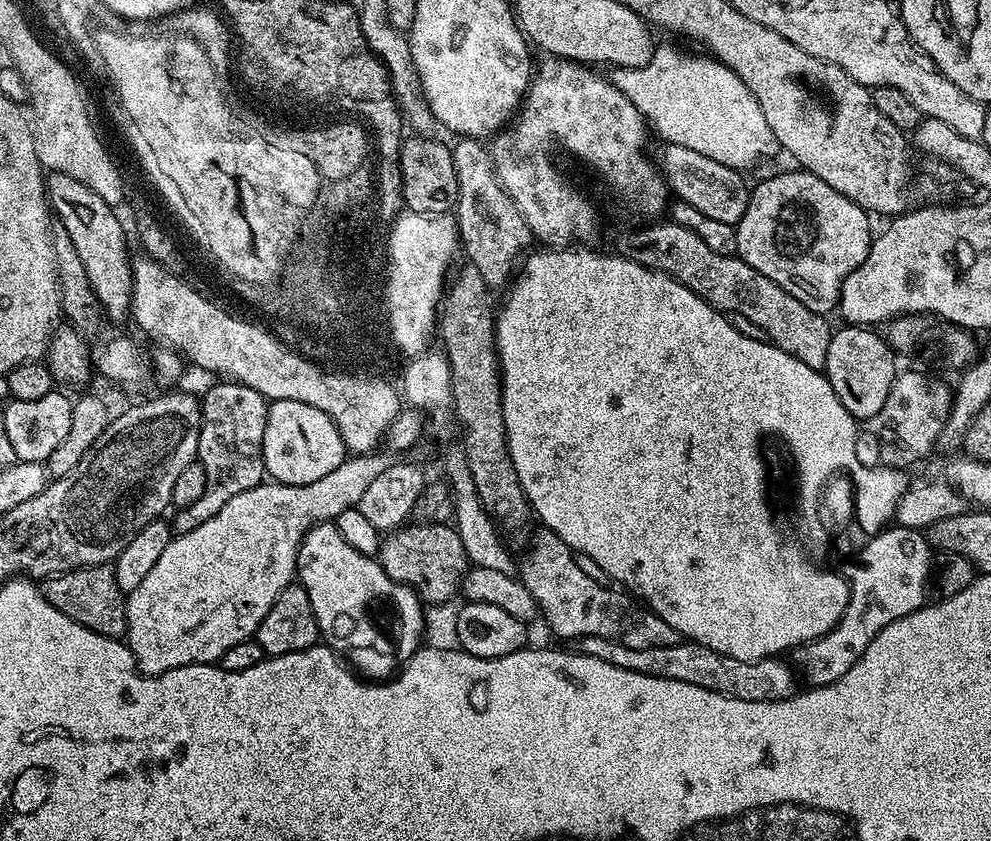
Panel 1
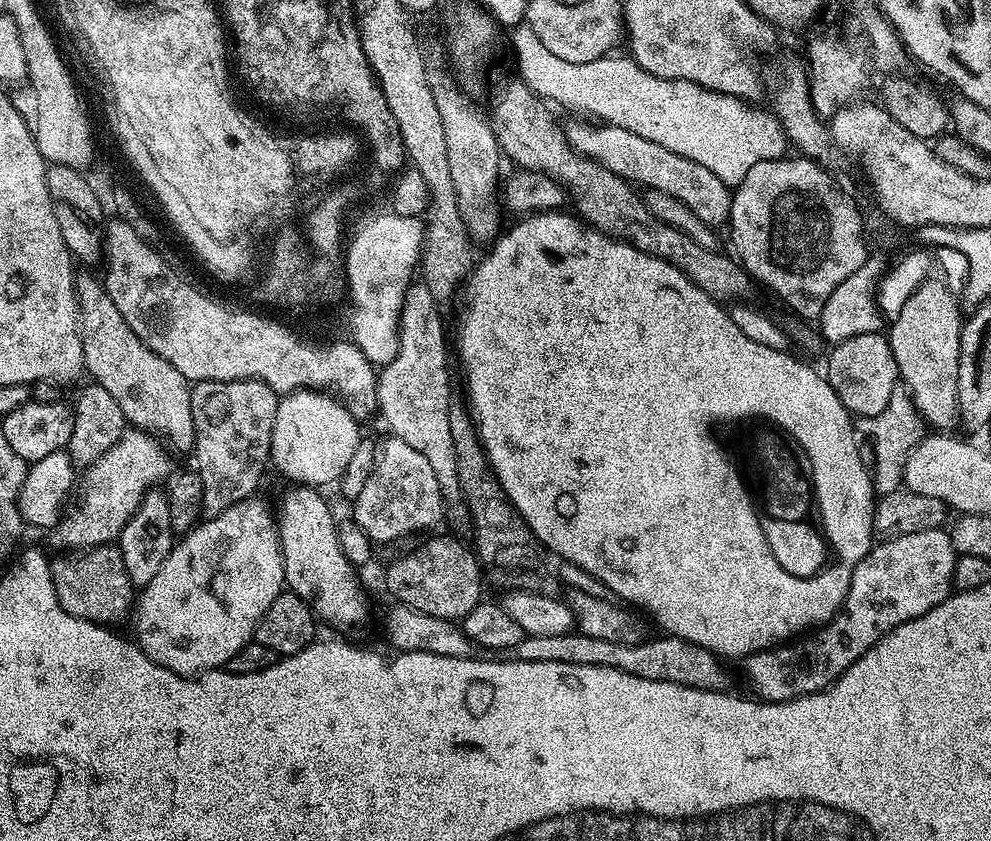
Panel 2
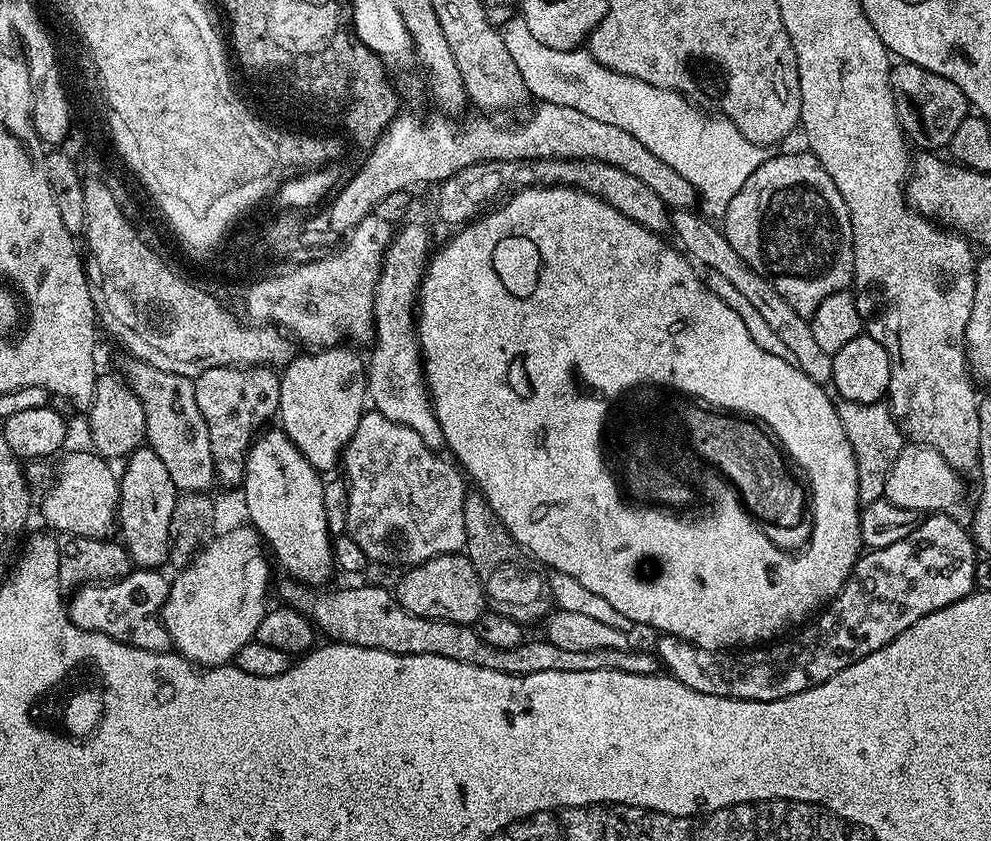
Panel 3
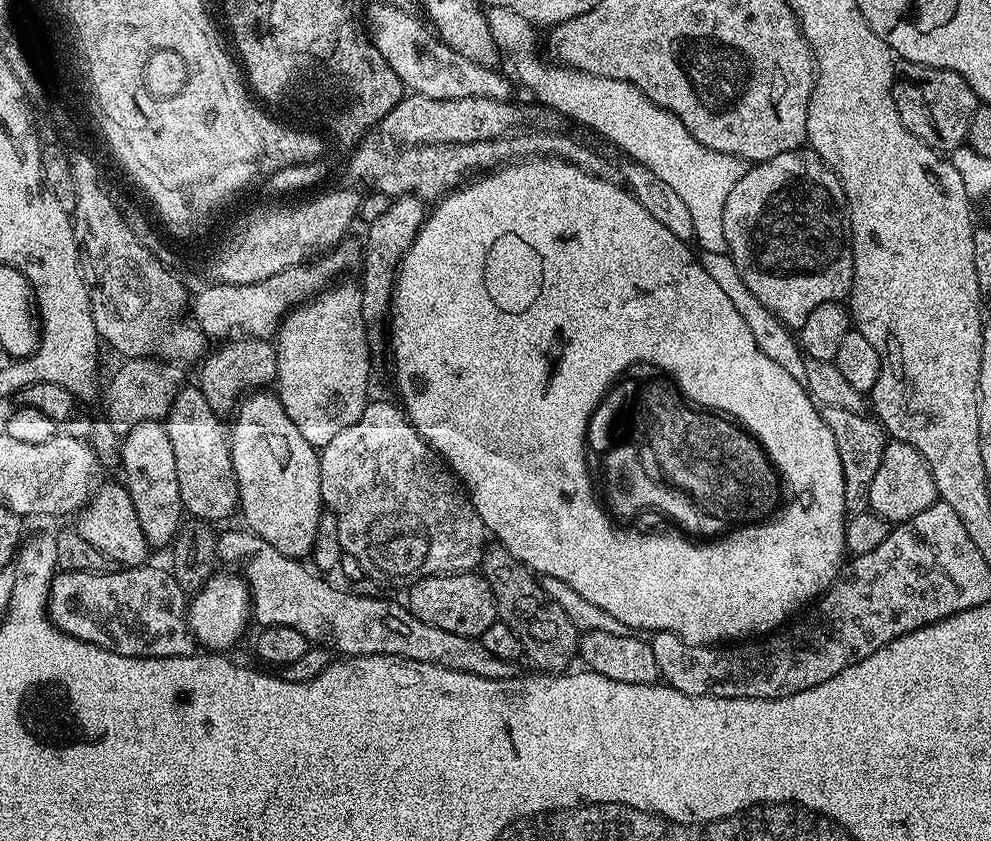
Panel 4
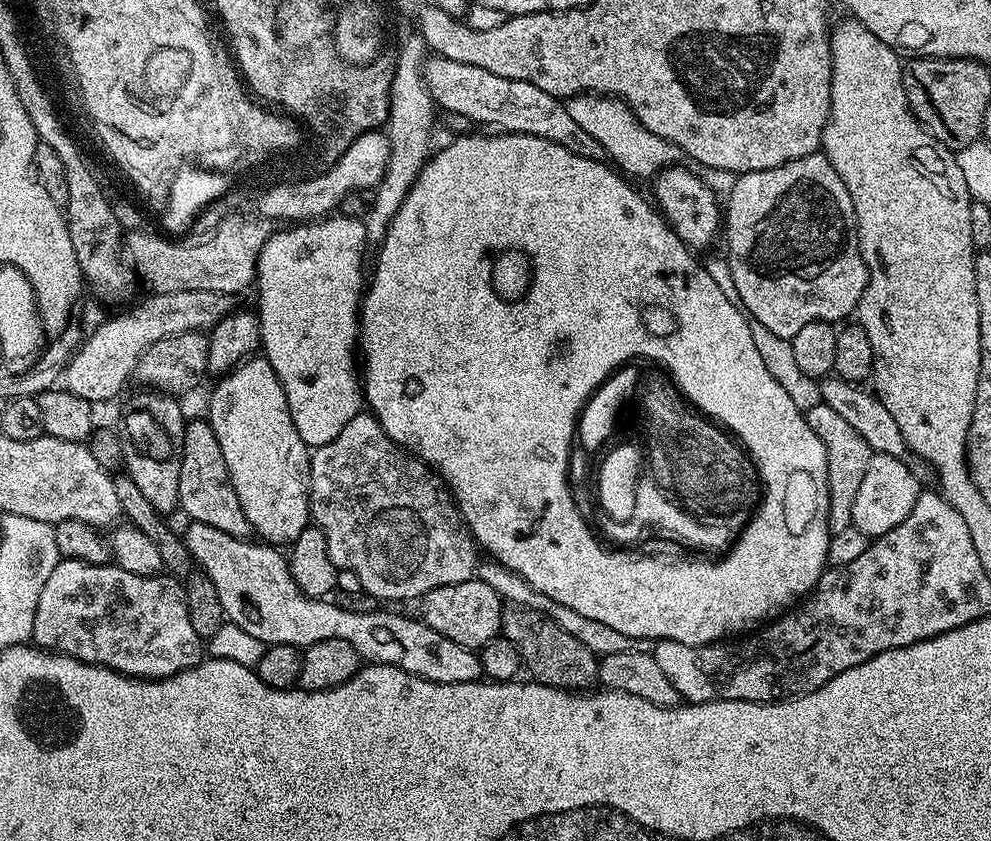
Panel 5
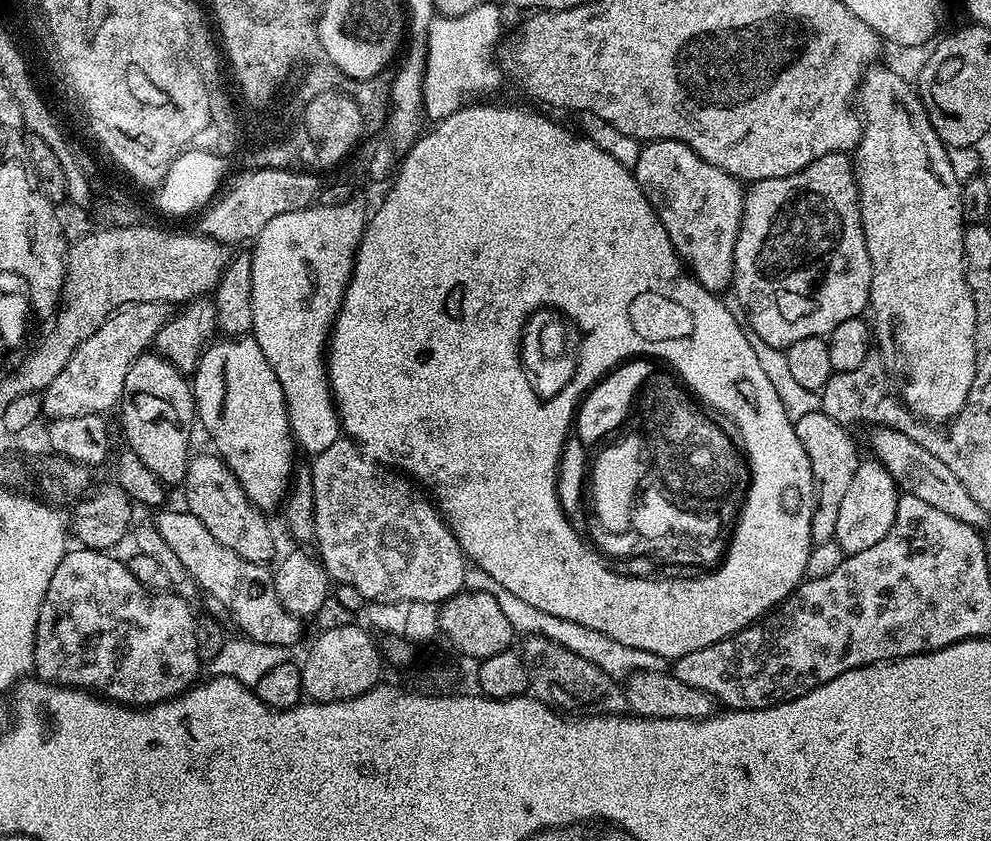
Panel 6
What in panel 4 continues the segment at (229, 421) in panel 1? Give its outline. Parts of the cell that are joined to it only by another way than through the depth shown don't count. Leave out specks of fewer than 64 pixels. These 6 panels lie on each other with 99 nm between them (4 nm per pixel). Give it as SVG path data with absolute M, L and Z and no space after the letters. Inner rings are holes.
M233 338L221 343L216 353L205 355L199 361L201 394L210 402L210 410L217 414L231 413L245 394L264 390L276 378L276 346L272 340Z

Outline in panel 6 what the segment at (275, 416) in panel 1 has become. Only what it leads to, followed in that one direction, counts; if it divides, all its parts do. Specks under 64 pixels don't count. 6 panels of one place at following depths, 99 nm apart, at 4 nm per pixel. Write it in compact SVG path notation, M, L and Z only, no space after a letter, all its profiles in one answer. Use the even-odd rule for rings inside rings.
M355 199L342 206L317 203L311 208L290 210L286 214L278 214L278 218L270 218L270 222L266 222L266 226L256 235L251 245L253 248L250 249L250 255L254 270L254 322L251 335L258 342L258 346L262 346L262 354L266 354L266 362L270 362L282 386L293 441L299 447L301 444L309 454L326 450L326 446L334 446L334 442L342 436L340 414L336 410L332 385L328 382L326 349L369 219L369 213L364 213L363 206Z

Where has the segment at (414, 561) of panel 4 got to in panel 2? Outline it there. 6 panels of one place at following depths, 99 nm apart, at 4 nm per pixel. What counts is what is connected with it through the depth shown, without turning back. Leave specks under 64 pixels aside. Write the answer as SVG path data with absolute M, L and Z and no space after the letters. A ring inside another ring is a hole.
M389 435L388 441L378 448L376 465L362 486L362 494L354 501L354 519L362 530L377 545L388 544L391 540L400 540L411 532L420 532L423 528L436 528L444 520L446 497L438 486L438 474L434 474L426 454L418 454L414 446Z

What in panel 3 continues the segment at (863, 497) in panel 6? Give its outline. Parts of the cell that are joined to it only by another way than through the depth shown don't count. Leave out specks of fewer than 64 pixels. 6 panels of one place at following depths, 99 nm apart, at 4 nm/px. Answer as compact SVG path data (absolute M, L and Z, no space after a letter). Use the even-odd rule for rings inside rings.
M905 443L898 454L894 466L890 466L890 474L886 477L883 499L894 502L894 506L902 506L902 510L914 510L917 514L940 514L951 504L960 500L964 492L961 473L953 470L934 450L925 444Z

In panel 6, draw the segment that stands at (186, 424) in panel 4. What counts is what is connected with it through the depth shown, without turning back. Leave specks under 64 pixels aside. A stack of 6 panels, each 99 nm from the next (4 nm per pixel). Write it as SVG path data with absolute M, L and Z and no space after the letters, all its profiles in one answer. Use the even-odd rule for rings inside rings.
M193 455L188 462L188 473L184 476L182 491L184 491L184 500L187 511L194 514L194 518L198 518L198 522L202 522L202 526L206 526L206 530L210 530L210 534L214 534L214 538L218 538L218 542L222 542L222 546L234 550L234 554L239 554L241 558L246 558L248 562L258 562L259 564L268 564L271 556L277 555L276 552L276 536L272 533L272 528L268 525L269 517L261 512L259 508L252 507L251 501L242 490L242 486L238 482L238 478L232 471L225 466L219 455L212 456L196 456Z

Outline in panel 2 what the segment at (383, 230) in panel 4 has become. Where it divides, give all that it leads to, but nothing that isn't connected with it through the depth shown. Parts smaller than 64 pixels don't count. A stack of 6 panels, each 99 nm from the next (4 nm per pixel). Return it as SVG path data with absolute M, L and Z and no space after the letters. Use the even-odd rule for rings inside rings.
M422 282L409 287L404 296L404 305L400 311L398 325L398 343L396 355L389 364L383 365L378 372L378 412L388 423L388 432L397 436L402 442L414 446L418 454L426 454L426 462L430 462L434 474L438 474L438 486L449 501L461 499L458 482L458 462L454 458L454 438L450 435L450 414L448 405L453 399L448 389L448 348L444 345L444 324L440 321L438 301L430 294L430 290Z

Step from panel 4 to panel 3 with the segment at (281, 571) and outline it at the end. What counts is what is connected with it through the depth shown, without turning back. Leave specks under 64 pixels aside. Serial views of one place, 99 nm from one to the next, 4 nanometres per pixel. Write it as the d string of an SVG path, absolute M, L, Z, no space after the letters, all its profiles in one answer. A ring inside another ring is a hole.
M291 578L285 579L280 588L280 596L285 605L297 608L312 621L321 633L324 632L329 641L354 646L366 646L386 650L403 656L414 654L434 654L442 658L454 658L454 662L462 662L470 666L482 666L486 670L498 670L502 674L525 676L526 674L542 674L542 670L562 670L563 672L585 672L586 670L619 670L626 674L651 676L657 671L658 660L651 651L632 652L628 648L622 650L561 650L547 638L540 640L525 639L523 644L510 646L510 650L502 650L498 646L490 646L478 638L475 627L467 624L455 624L445 620L431 620L410 614L403 608L395 595L384 588L375 588L372 584L364 584L361 588L336 588L333 592L324 592L323 587L301 584Z

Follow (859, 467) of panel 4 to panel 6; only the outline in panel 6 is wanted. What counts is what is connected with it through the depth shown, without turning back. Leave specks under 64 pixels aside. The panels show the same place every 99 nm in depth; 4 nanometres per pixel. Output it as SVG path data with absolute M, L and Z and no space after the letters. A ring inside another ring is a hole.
M822 410L803 414L794 423L798 438L807 450L812 463L812 482L816 493L816 502L812 510L812 539L815 543L821 544L836 535L838 510L842 507L842 498L846 495L846 489L854 479L854 470L858 470L862 453L856 449L856 440L848 433L851 431Z

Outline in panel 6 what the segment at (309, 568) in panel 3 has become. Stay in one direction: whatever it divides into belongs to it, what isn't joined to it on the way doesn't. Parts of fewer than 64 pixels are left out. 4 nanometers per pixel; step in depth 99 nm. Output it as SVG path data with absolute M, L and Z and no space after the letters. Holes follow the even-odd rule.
M248 334L209 343L191 377L198 424L208 431L215 451L238 478L252 507L265 514L285 503L294 479L292 427L282 386L262 354L262 346Z

